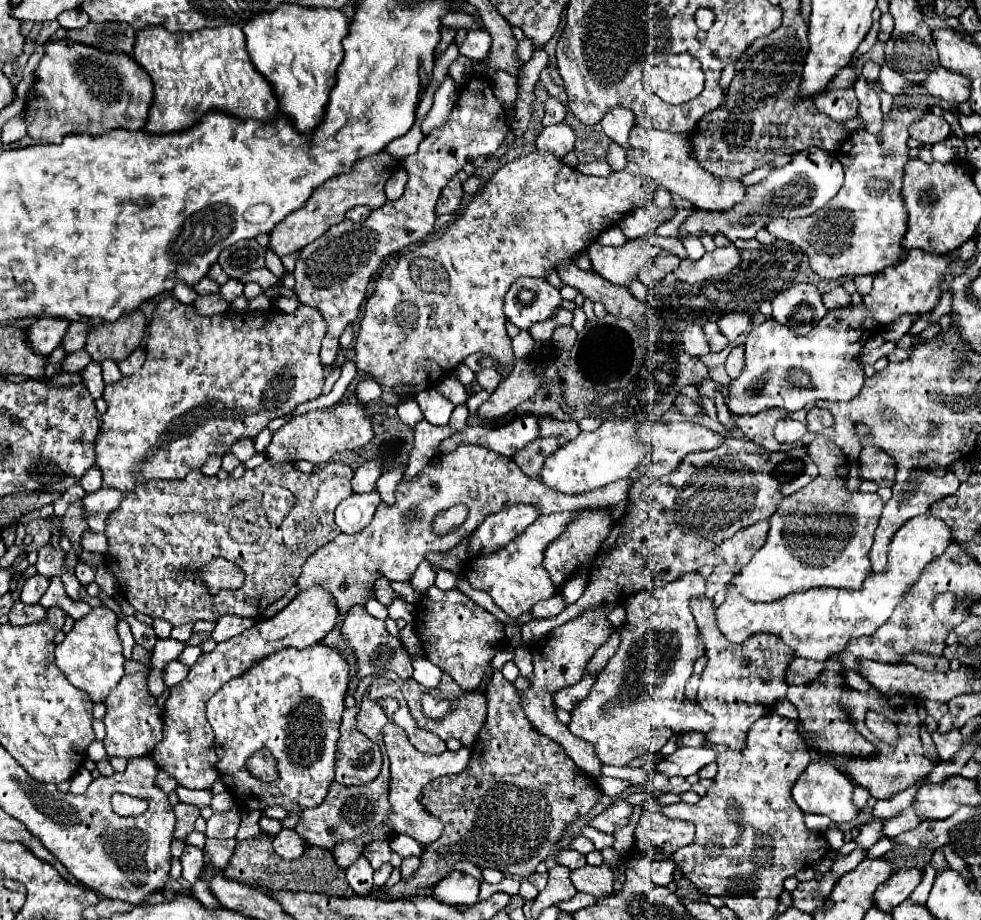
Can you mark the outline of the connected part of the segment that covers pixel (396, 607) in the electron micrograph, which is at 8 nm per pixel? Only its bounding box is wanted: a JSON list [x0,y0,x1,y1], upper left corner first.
[388,597,415,623]

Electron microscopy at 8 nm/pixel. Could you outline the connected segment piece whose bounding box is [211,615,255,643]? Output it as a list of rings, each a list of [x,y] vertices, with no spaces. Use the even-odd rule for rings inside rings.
[[[223,615],[223,617],[217,621],[217,625],[215,625],[213,633],[211,633],[211,639],[215,639],[217,643],[219,643],[219,641],[227,641],[227,639],[243,633],[245,629],[249,629],[249,627],[253,627],[253,625],[255,625],[255,621],[247,621],[245,617]]]

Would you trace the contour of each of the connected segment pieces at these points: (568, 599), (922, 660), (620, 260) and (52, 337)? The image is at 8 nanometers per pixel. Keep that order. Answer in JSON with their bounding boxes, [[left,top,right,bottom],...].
[[561,577,587,605],[903,653,947,671],[587,235,665,287],[25,319,69,357]]

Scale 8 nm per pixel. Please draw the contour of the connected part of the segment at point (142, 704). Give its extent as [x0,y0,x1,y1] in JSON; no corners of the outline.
[103,673,163,759]

